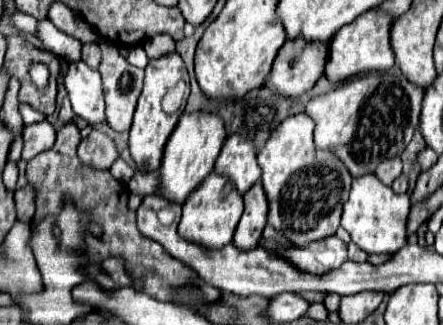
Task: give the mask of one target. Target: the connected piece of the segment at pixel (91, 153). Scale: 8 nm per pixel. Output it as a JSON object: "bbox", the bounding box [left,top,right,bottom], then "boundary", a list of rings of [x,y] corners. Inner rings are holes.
{"bbox":[78,130,118,168],"boundary":[[[92,130],[90,136],[82,138],[78,146],[78,158],[82,160],[82,164],[92,168],[108,168],[116,156],[118,150],[114,142],[100,130]]]}

